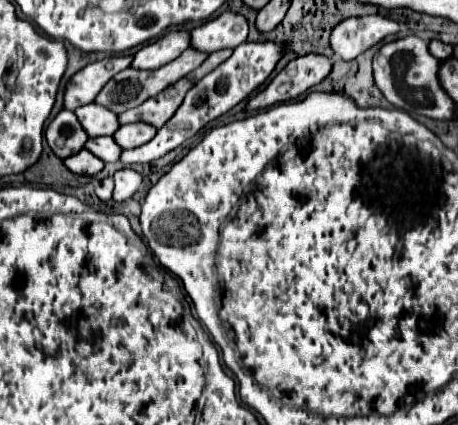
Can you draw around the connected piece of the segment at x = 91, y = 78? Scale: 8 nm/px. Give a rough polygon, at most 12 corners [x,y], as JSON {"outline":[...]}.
{"outline":[[133,55],[89,63],[65,89],[65,109],[91,103]]}

